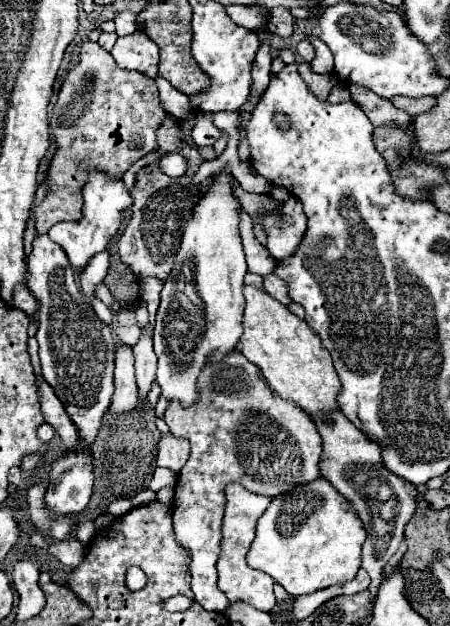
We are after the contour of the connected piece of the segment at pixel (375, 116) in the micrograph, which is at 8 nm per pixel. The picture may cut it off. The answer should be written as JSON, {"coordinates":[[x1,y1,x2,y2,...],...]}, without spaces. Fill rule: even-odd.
{"coordinates":[[348,85,348,91,350,91,352,101,360,105,360,109,368,115,368,119,372,121,374,127,390,125,390,123,406,125,410,121,410,117,404,111,396,109,390,101,376,97,376,93,372,93,360,85]]}

